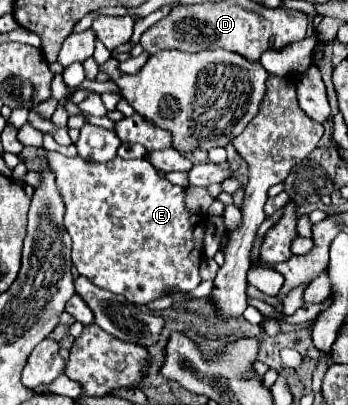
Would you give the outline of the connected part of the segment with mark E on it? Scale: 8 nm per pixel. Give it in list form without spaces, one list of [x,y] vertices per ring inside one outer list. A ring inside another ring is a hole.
[[[24,147],[20,153],[22,161],[36,157],[44,157],[56,173],[56,183],[66,203],[64,223],[74,241],[72,263],[80,275],[84,275],[102,289],[108,289],[116,295],[124,295],[136,305],[146,305],[172,291],[192,291],[200,285],[202,279],[198,269],[202,261],[206,223],[200,215],[186,211],[186,191],[182,187],[172,185],[144,159],[114,157],[106,163],[94,163],[84,161],[82,157],[70,159],[60,153],[46,151],[42,147]]]

